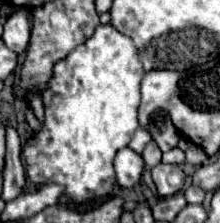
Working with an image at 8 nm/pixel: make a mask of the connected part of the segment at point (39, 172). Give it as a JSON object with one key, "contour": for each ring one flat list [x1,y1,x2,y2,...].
{"contour":[[111,23,95,27,95,33,77,49,73,49,63,61,55,65,49,89,43,93,45,123,41,133,35,135,23,149,27,167,27,179,35,185,59,183,65,187,65,195,73,203,85,203,91,199,103,199,115,185,113,159,123,149,133,133,137,131,137,107,139,107,139,83,145,75,139,53,135,51,133,39,115,31]]}

